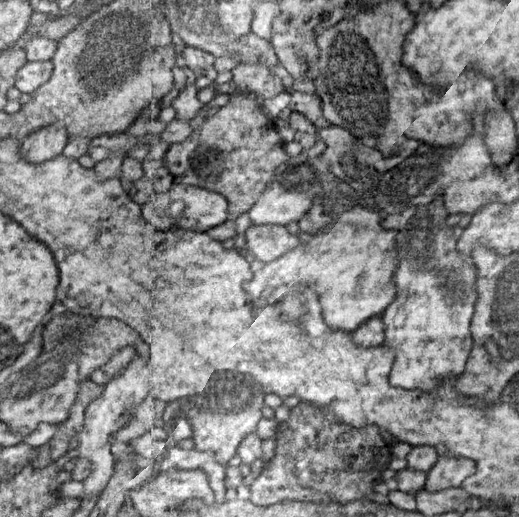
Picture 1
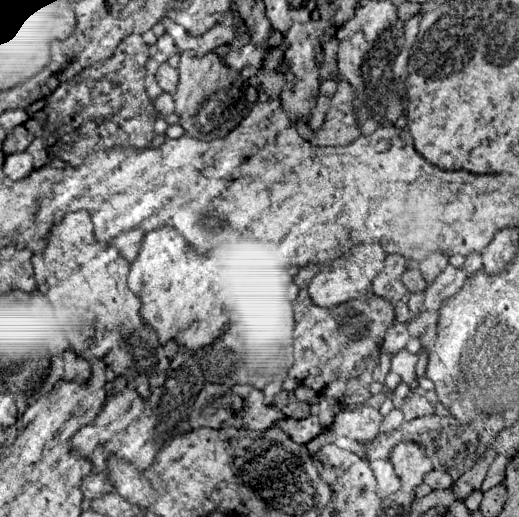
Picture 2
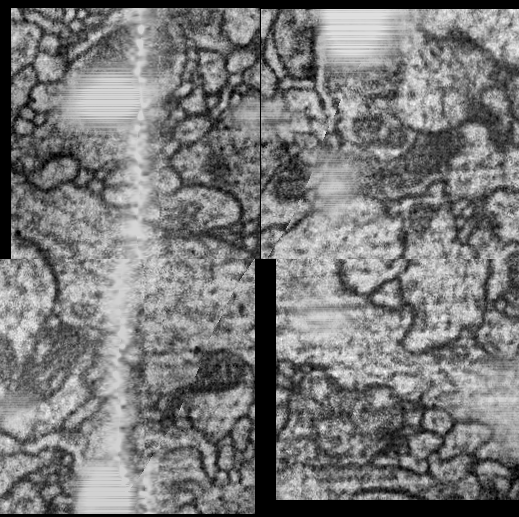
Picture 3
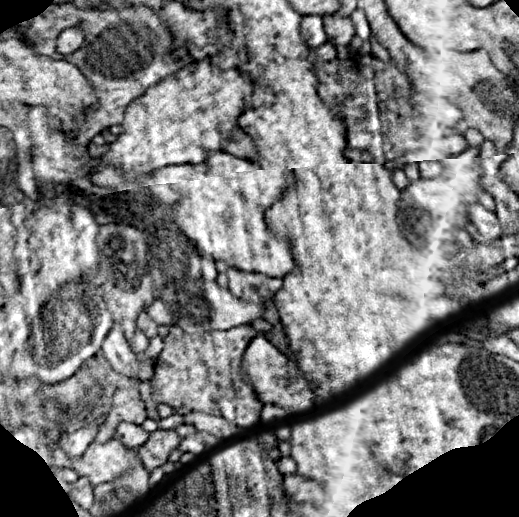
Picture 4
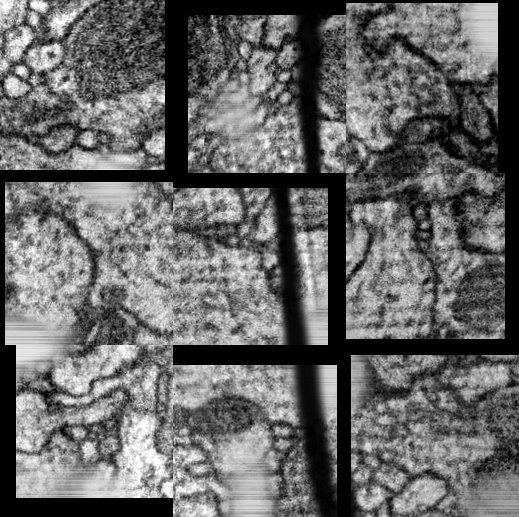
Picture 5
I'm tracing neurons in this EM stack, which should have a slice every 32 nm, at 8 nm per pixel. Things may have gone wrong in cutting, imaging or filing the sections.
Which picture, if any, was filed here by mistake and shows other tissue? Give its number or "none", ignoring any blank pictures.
none

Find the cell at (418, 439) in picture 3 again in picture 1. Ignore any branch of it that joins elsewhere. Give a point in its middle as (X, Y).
(412, 483)

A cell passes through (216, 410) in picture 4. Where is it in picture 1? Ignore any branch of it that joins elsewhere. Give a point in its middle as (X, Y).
(240, 165)

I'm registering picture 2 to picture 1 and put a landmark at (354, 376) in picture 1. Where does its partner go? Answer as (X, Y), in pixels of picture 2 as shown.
(119, 196)

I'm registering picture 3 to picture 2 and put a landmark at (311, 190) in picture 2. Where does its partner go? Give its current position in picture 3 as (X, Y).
(164, 291)

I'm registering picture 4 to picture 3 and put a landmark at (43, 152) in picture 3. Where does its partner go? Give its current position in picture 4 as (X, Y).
(293, 515)

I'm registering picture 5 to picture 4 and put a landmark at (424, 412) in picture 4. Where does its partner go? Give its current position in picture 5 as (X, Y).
(31, 275)

